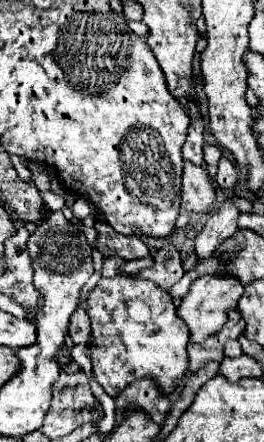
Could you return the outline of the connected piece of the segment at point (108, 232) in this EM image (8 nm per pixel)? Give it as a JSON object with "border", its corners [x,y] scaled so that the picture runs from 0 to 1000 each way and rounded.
{"border":[[[364,507],[356,516],[371,525],[371,543],[364,543],[356,557],[394,579],[462,579],[477,588],[568,579],[561,557],[530,538],[515,538],[515,534],[462,534],[462,529],[432,525],[432,516],[417,516],[417,507]]]}

